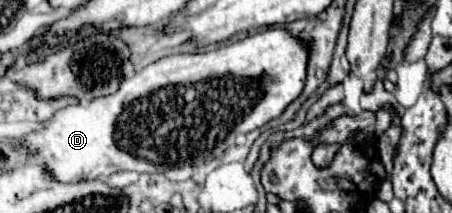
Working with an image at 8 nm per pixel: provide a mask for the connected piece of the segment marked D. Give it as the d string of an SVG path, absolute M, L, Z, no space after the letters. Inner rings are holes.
M266 29L264 33L250 35L208 53L170 55L144 67L136 75L122 79L118 91L112 95L96 97L88 105L78 103L56 111L44 129L28 133L22 141L18 141L18 145L42 159L48 169L48 177L60 183L104 179L116 171L162 173L176 165L200 163L232 147L236 135L254 131L278 117L288 103L302 93L306 63L306 45L282 29ZM182 89L190 91L186 99L178 93Z

